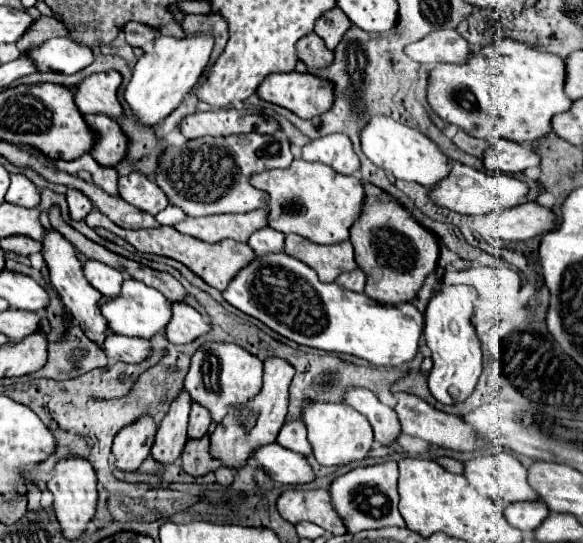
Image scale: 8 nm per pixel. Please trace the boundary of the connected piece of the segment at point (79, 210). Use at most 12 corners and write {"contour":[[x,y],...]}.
{"contour":[[76,189],[66,191],[70,217],[82,221],[92,211],[92,201]]}

